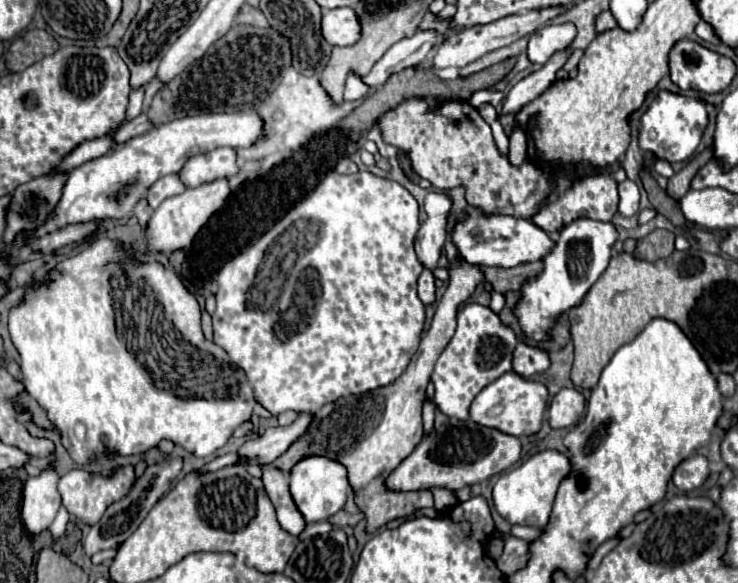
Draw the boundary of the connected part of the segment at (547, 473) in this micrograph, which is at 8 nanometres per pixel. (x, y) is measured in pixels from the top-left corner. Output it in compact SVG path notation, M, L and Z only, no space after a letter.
M556 450L538 452L530 460L526 460L522 466L512 468L500 476L500 480L494 486L494 508L510 524L544 528L552 512L554 490L558 490L558 484L568 476L568 472L570 472L570 464L564 454Z

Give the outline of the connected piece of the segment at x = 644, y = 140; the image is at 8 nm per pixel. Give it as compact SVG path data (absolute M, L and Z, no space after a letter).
M660 90L640 118L638 146L646 152L652 152L656 158L668 162L682 162L688 160L698 148L706 124L708 124L708 112L700 100Z

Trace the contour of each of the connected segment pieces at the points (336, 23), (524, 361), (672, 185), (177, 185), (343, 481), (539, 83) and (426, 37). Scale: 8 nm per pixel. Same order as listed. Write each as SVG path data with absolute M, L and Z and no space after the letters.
M334 8L324 10L322 34L332 46L350 46L362 36L358 14L354 8Z
M518 342L514 350L514 358L512 358L512 370L516 374L520 374L522 378L530 378L536 372L548 370L548 366L550 366L550 360L544 350Z
M706 148L704 152L700 152L698 156L694 156L680 172L676 172L670 180L668 180L668 188L666 192L674 198L680 200L688 190L690 190L690 182L696 176L696 172L712 158L712 148Z
M168 174L164 178L160 178L158 182L154 182L154 186L150 186L150 190L146 192L146 200L150 204L150 208L158 208L162 200L182 194L186 190L186 186L182 184L178 174Z
M322 456L304 458L290 472L290 492L306 522L322 522L336 514L338 510L342 510L346 504L346 490L348 490L346 468L336 460L328 460Z
M570 50L554 54L540 70L532 72L524 80L520 80L512 90L506 94L502 104L502 114L518 114L526 104L530 104L534 98L538 98L554 80L556 72L564 66Z
M418 30L414 36L402 38L374 64L370 74L364 76L364 82L370 88L382 86L392 74L422 62L430 54L432 46L438 44L438 40L440 40L440 34L436 30Z

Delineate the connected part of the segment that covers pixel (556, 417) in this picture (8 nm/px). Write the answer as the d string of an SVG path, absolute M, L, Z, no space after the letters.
M576 388L560 390L550 404L550 426L570 428L574 426L586 410L586 400Z

